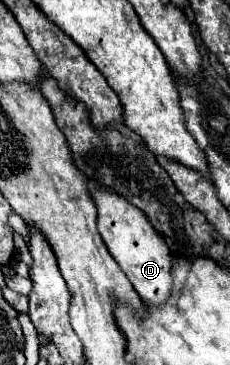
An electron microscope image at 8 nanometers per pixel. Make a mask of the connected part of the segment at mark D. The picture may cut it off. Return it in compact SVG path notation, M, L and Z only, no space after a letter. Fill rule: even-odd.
M90 182L90 194L94 194L92 200L98 206L98 232L102 234L102 240L108 246L108 252L114 256L122 272L132 282L138 296L148 306L166 304L172 292L172 256L162 236L154 232L144 212L134 208L124 198L118 198L116 194L108 190L102 190L100 186L96 186L96 182Z

